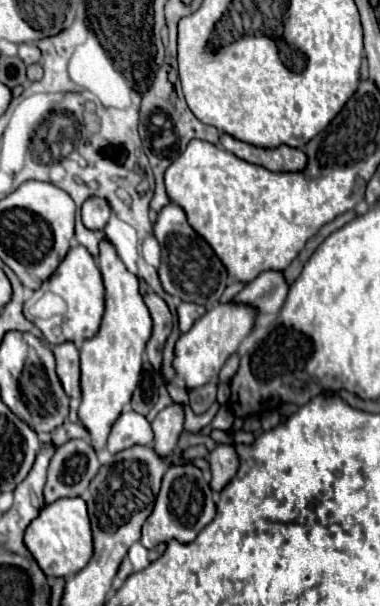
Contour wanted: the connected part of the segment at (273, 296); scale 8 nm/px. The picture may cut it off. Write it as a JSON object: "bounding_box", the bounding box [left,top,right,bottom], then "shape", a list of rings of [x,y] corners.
{"bounding_box":[233,270,289,314],"shape":[[[267,270],[249,282],[233,300],[245,302],[257,308],[259,314],[279,312],[289,292],[285,274],[279,270]]]}

